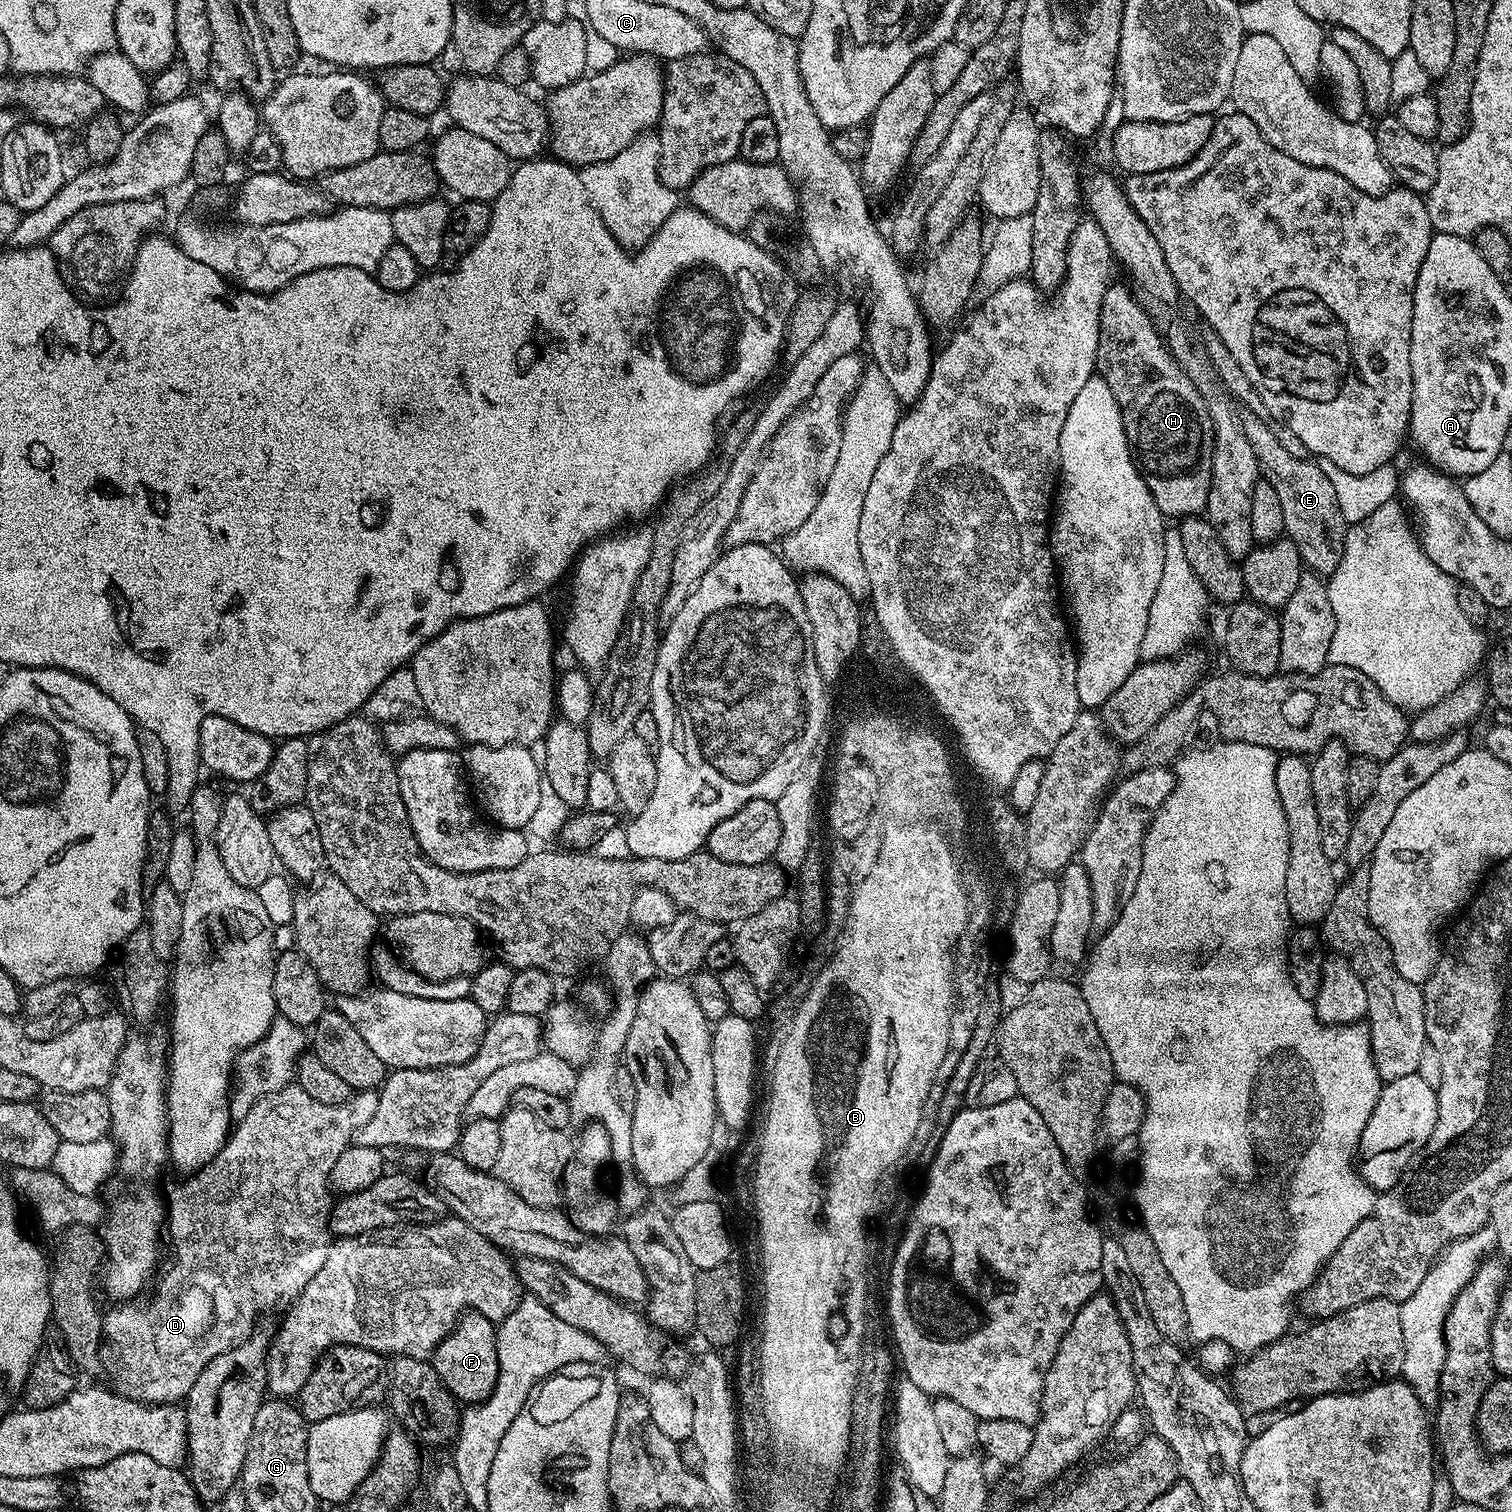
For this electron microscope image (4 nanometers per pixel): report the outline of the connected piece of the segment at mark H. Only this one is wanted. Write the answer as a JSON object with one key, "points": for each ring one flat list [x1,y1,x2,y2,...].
{"points":[[1114,282,1102,294,1096,372,1118,402,1128,446,1160,511,1168,518,1199,516,1208,507,1212,481,1208,404,1200,397,1195,379,1168,351,1161,329,1152,325,1149,309,1124,284]]}

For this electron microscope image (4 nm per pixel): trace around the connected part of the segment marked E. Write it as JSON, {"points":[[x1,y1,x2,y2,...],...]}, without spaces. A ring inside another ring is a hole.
{"points":[[1245,411,1240,416,1240,425,1246,434,1246,442,1250,442,1254,450,1254,458,1260,463,1262,478,1270,482,1270,486,1274,486,1278,499,1282,501,1282,518,1287,539,1298,546,1300,559,1317,576,1332,576,1342,558,1346,523,1329,479,1322,474,1316,462,1294,458,1294,454,1289,454,1279,444,1278,438,1274,438,1272,424,1263,417]]}

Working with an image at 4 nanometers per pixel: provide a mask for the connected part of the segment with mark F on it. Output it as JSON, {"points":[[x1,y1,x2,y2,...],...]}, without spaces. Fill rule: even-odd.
{"points":[[467,1311,460,1317,455,1328,432,1351,430,1363,438,1378,456,1397,461,1405,481,1404,494,1390,498,1378,498,1354,496,1353,497,1325,482,1314]]}

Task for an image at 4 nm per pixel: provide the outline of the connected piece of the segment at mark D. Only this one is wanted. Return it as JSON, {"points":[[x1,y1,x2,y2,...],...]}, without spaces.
{"points":[[289,1086,274,1094,266,1094,258,1102,254,1102,254,1106,250,1106,245,1116,235,1121,228,1141,224,1143,222,1150,218,1150,216,1157,204,1168,191,1173,185,1179,188,1180,185,1184,180,1184,173,1190,172,1197,167,1197,166,1200,166,1236,167,1239,168,1236,172,1239,172,1257,163,1261,155,1277,154,1287,151,1289,152,1301,149,1304,124,1302,103,1313,102,1348,106,1353,107,1363,109,1360,110,1363,116,1364,112,1368,111,1387,119,1395,127,1400,137,1400,139,1404,174,1404,183,1401,190,1394,190,1386,198,1382,198,1374,202,1374,202,1370,206,1370,206,1366,210,1366,210,1362,214,1362,218,1354,226,1354,226,1350,236,1347,252,1335,257,1327,256,1315,259,1312,268,1312,271,1308,283,1309,291,1305,301,1290,308,1285,310,1278,314,1278,314,1274,322,1270,328,1247,334,1242,334,1237,328,1230,328,1216,332,1213,334,1203,334,1195,332,1196,331,1190,328,1189,328,1182,330,1186,330,1177,335,1170,335,1163,342,1157,342,1152,353,1143,360,1128,366,1126,370,1118,374,1118,374,1110,378,1110,379,1101,380,1094,376,1090,357,1091,344,1104,323,1104,315,1098,310,1098,310,1094,306,1094,306,1090,298,1086]]}

